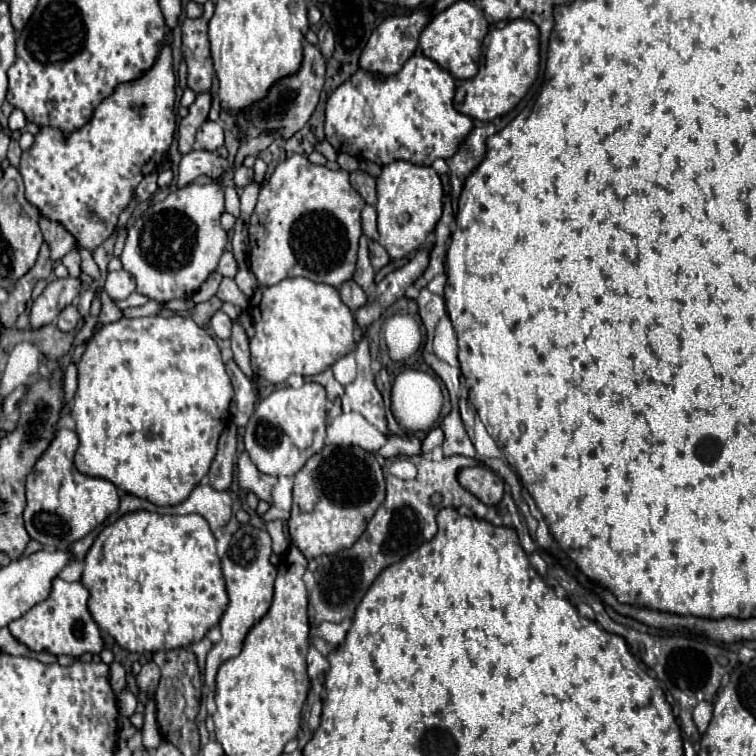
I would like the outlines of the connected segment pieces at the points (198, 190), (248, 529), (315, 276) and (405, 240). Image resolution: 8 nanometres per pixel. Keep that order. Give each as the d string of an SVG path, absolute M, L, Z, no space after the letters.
M189 183L183 189L171 191L163 201L151 205L129 229L125 249L121 253L123 269L129 271L137 281L137 293L147 295L155 301L169 299L189 299L201 283L217 269L219 257L227 245L227 233L221 227L221 215L225 213L223 205L223 187L219 183Z
M241 525L239 531L233 535L229 549L225 557L221 559L223 563L223 577L227 585L227 595L229 595L229 605L219 621L221 627L221 641L213 645L213 649L207 655L207 669L205 669L205 687L215 685L215 675L217 669L223 661L237 657L243 647L243 639L247 631L269 611L271 601L273 601L273 581L277 575L277 569L269 561L271 557L271 537L265 529L257 529L253 525Z
M293 155L279 163L261 187L257 207L249 221L249 261L259 287L273 287L289 277L305 277L315 283L339 287L355 271L361 233L361 209L365 201L349 183L343 169L331 171Z
M393 161L385 165L377 179L377 227L379 243L387 249L391 259L409 257L421 247L427 235L435 229L443 207L441 179L433 167L415 165L409 161Z

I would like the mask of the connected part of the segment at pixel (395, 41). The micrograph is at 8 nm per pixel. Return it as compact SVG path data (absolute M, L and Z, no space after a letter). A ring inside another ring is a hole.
M429 7L417 9L411 15L397 15L397 17L385 19L369 37L369 41L361 53L359 65L363 69L373 69L375 73L385 73L385 77L397 73L401 69L401 65L415 53L415 49L419 45L419 35L429 21L431 21L431 9Z

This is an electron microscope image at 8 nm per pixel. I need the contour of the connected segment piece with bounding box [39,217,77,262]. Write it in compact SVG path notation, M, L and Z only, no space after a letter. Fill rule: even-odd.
M41 217L39 227L43 233L43 239L47 241L47 245L50 247L50 257L53 262L62 259L73 248L77 247L75 239L63 229L63 225Z

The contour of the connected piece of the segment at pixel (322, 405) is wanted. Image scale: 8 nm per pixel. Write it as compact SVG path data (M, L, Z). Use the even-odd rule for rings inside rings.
M305 383L299 389L283 387L265 397L245 425L245 451L253 465L267 475L293 477L309 457L319 453L325 445L325 415L327 399L325 389L319 383Z

